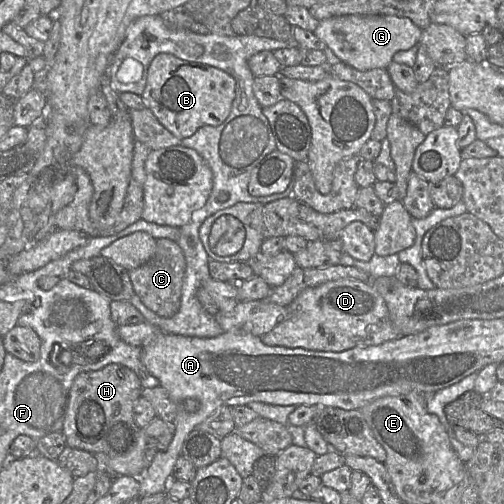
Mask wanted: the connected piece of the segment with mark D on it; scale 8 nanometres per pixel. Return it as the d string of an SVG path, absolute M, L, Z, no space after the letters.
M339 279L303 290L288 306L286 316L268 333L260 336L268 346L304 348L313 351L339 352L353 347L378 345L385 341L401 338L389 318L383 297L370 282Z

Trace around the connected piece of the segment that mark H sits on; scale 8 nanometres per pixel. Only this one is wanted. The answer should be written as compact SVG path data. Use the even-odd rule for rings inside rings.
M109 364L100 370L78 374L69 390L61 430L66 446L111 457L129 453L136 445L140 430L133 418L133 407L141 391L138 376L121 364Z

